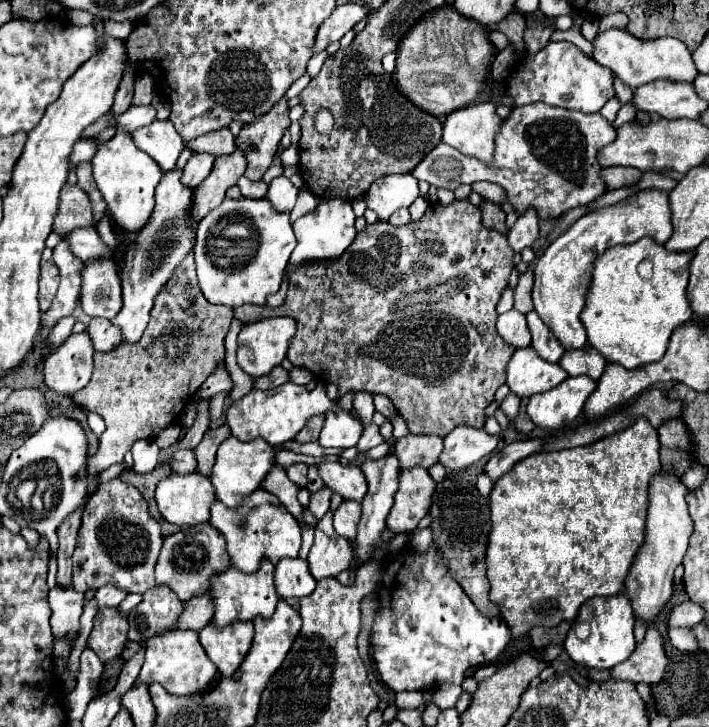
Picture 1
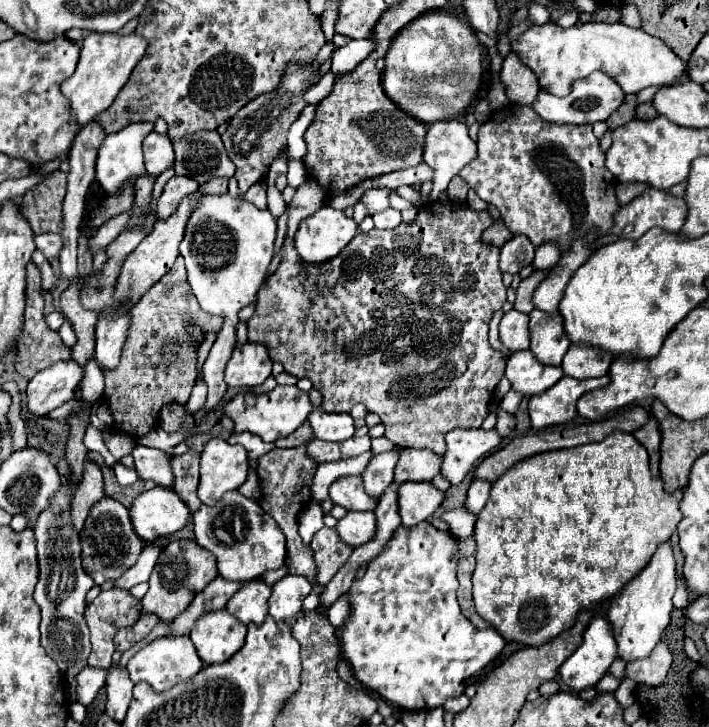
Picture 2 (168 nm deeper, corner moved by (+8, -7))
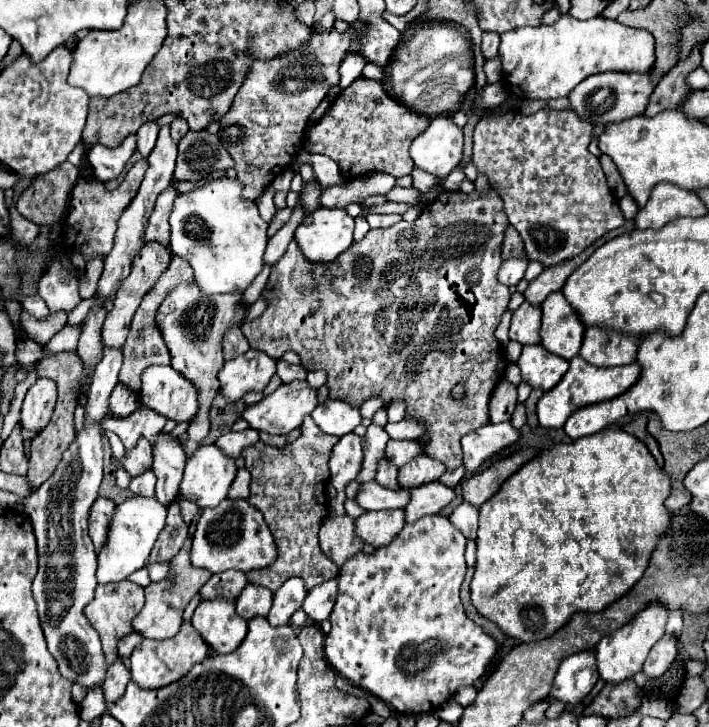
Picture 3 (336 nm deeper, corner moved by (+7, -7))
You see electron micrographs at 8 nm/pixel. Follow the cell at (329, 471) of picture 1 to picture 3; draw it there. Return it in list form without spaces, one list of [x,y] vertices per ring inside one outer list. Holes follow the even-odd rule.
[[[372,480],[372,482],[364,482],[360,486],[360,492],[356,494],[356,500],[364,510],[406,508],[406,504],[410,502],[410,490],[406,490],[406,488],[390,490],[390,488],[384,488],[384,486],[380,486]]]

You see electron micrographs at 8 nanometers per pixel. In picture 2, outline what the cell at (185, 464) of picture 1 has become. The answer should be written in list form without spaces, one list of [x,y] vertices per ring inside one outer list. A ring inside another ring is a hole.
[[[137,444],[131,454],[135,460],[135,470],[143,480],[147,480],[147,482],[151,480],[159,486],[173,484],[173,468],[171,468],[173,456],[157,450],[157,448],[147,448],[141,444]]]

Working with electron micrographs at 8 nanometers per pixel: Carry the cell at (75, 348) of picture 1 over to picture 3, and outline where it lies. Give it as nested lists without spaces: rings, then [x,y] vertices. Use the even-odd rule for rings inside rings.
[[[38,378],[36,384],[26,392],[22,414],[20,414],[20,426],[24,430],[42,432],[50,418],[56,404],[56,384],[48,378]]]

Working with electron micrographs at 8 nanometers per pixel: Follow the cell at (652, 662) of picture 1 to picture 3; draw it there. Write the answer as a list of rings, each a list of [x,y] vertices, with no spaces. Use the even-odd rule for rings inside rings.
[[[664,634],[652,646],[652,650],[650,650],[650,654],[648,654],[646,662],[644,662],[644,670],[642,670],[648,678],[658,678],[658,676],[662,676],[670,668],[670,664],[676,658],[676,642],[678,640],[674,636]]]

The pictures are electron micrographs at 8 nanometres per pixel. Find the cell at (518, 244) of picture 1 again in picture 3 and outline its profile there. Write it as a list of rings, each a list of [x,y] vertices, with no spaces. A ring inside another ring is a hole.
[[[518,258],[506,260],[506,262],[502,262],[502,266],[500,266],[498,280],[500,280],[504,286],[516,286],[516,284],[522,280],[522,276],[524,276],[526,266],[528,266],[528,258],[526,258],[526,260],[518,260]]]

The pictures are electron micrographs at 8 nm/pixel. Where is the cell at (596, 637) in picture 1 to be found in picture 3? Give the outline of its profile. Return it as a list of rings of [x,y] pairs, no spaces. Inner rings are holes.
[[[580,652],[568,656],[552,682],[552,690],[546,700],[558,700],[562,704],[574,706],[594,688],[598,682],[598,668],[594,668],[594,652]]]

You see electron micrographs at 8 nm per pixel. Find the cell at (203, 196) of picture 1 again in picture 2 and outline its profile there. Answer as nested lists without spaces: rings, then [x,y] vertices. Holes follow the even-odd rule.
[[[201,190],[193,192],[191,196],[185,196],[177,210],[165,218],[165,220],[157,220],[155,228],[151,230],[151,234],[127,256],[123,268],[121,268],[121,274],[117,278],[117,296],[143,296],[147,292],[149,286],[155,284],[155,280],[159,280],[163,274],[167,274],[171,270],[171,266],[175,264],[177,256],[179,256],[179,244],[181,244],[181,238],[185,236],[185,228],[187,228],[187,222],[189,222],[189,216],[193,212],[193,208],[199,204],[201,196],[205,196]]]

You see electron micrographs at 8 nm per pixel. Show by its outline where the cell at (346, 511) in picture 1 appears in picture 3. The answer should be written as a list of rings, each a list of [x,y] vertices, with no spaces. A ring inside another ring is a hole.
[[[382,510],[382,512],[366,512],[356,518],[358,536],[376,548],[390,544],[404,528],[404,510]]]

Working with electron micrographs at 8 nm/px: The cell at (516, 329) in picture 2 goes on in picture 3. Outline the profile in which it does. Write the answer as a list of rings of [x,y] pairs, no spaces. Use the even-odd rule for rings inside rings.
[[[524,302],[512,314],[510,340],[516,340],[520,344],[538,344],[540,342],[540,320],[542,320],[542,308]]]

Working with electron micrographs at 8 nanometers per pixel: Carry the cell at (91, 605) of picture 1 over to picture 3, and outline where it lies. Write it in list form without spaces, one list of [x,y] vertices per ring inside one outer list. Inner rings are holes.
[[[132,496],[126,502],[118,504],[110,526],[106,534],[106,542],[98,552],[98,582],[108,584],[108,582],[120,582],[126,580],[134,570],[140,570],[148,562],[148,554],[164,528],[166,520],[166,506],[158,504],[154,498],[142,498],[142,496]]]

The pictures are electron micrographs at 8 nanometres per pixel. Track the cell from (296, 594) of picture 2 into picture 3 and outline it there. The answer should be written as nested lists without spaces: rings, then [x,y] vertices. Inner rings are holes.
[[[298,578],[286,580],[276,592],[274,592],[274,604],[268,614],[268,622],[272,626],[282,626],[288,624],[290,616],[302,606],[308,590]]]

